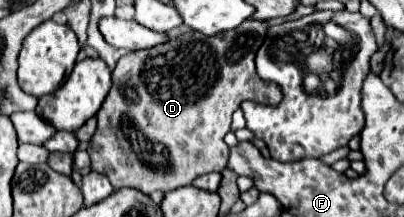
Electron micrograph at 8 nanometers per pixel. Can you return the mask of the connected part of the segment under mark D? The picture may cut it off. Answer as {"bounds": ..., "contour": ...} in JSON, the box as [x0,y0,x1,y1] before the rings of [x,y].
{"bounds":[89,19,281,195],"contour":[[[247,19],[237,29],[223,31],[221,35],[201,35],[189,31],[177,39],[159,43],[157,47],[127,53],[117,61],[113,69],[113,87],[109,97],[97,113],[97,133],[91,137],[89,155],[91,171],[109,177],[115,189],[135,187],[147,195],[153,191],[171,191],[189,185],[195,177],[211,171],[223,171],[229,161],[229,147],[223,137],[229,131],[231,115],[243,101],[255,101],[265,105],[281,103],[281,87],[259,79],[255,71],[255,55],[265,41],[267,21]]]}

